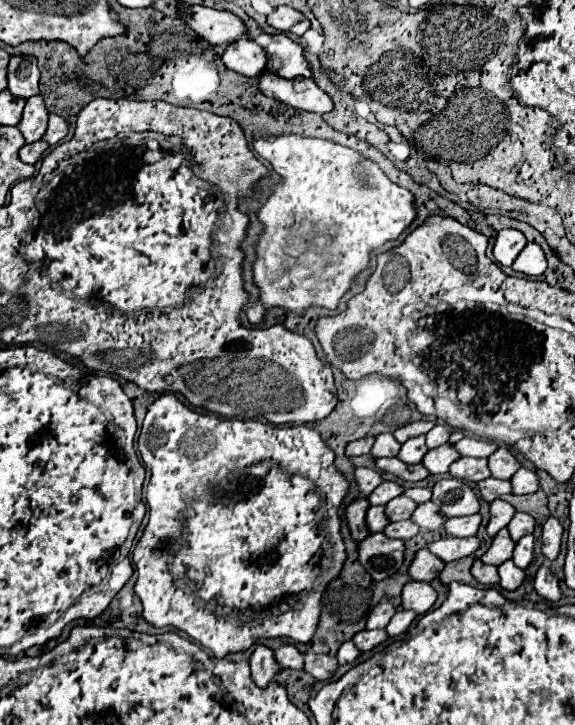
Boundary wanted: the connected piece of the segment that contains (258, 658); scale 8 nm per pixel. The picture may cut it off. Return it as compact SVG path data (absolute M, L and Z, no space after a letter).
M258 644L254 648L248 662L250 662L254 684L258 684L262 688L266 688L266 684L270 684L274 680L274 674L280 670L280 666L274 660L272 650L268 646L262 646L262 644Z

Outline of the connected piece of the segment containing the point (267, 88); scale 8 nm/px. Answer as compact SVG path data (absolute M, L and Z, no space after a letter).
M264 70L262 74L256 76L256 80L258 80L258 88L262 94L286 106L308 110L308 112L318 112L318 114L330 112L332 108L330 96L326 96L326 92L322 92L312 78L286 80L286 78L276 76L274 72Z

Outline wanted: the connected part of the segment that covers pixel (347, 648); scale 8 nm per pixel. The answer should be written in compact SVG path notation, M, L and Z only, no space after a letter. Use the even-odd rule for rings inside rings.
M342 642L336 652L336 658L338 658L338 664L348 664L348 662L356 660L358 654L360 654L360 650L352 642Z

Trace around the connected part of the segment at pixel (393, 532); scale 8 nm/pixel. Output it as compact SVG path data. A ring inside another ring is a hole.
M404 520L404 522L390 522L382 532L388 536L388 538L400 538L400 540L408 540L412 538L420 528L410 522L410 520Z

